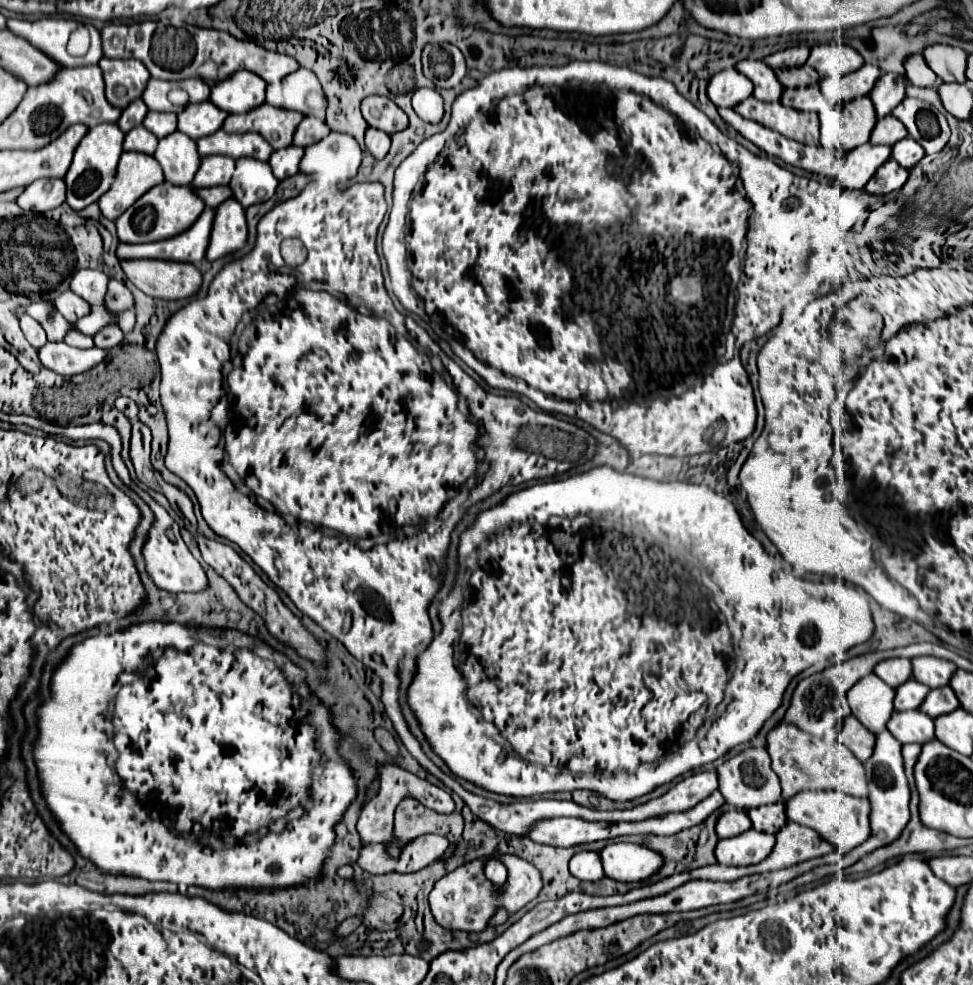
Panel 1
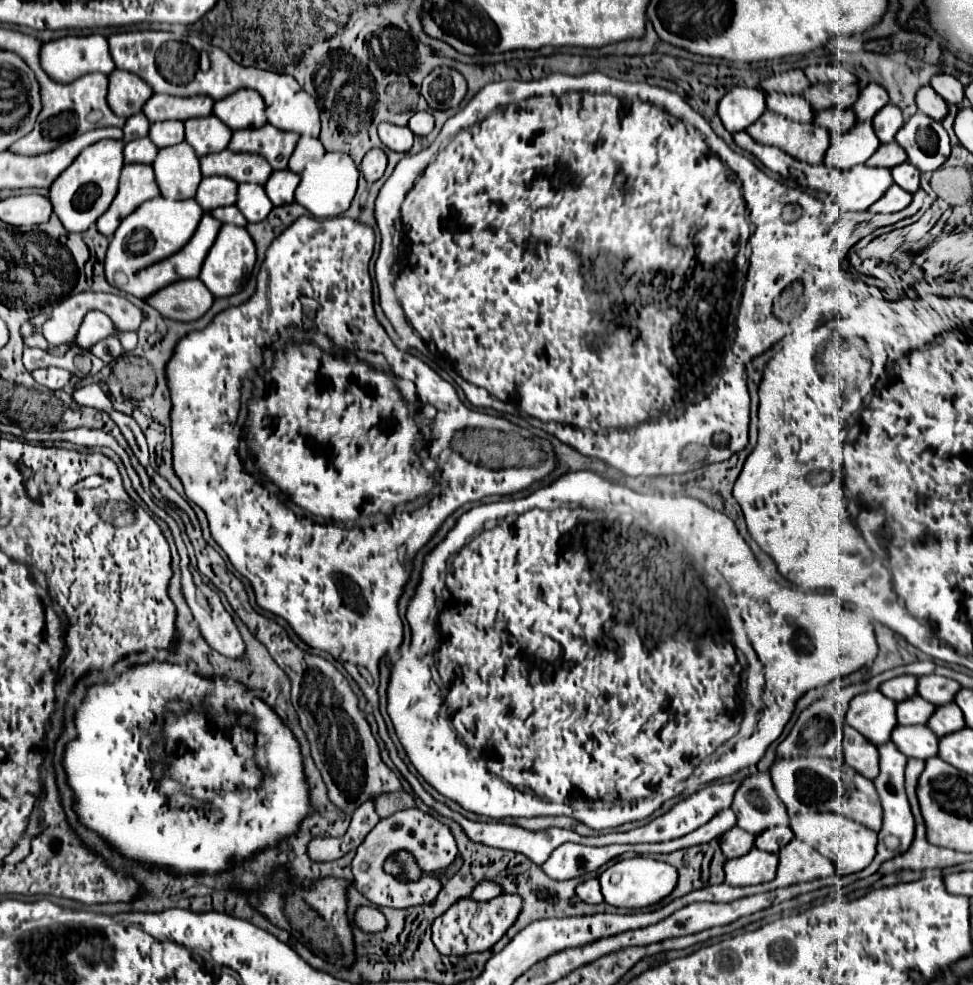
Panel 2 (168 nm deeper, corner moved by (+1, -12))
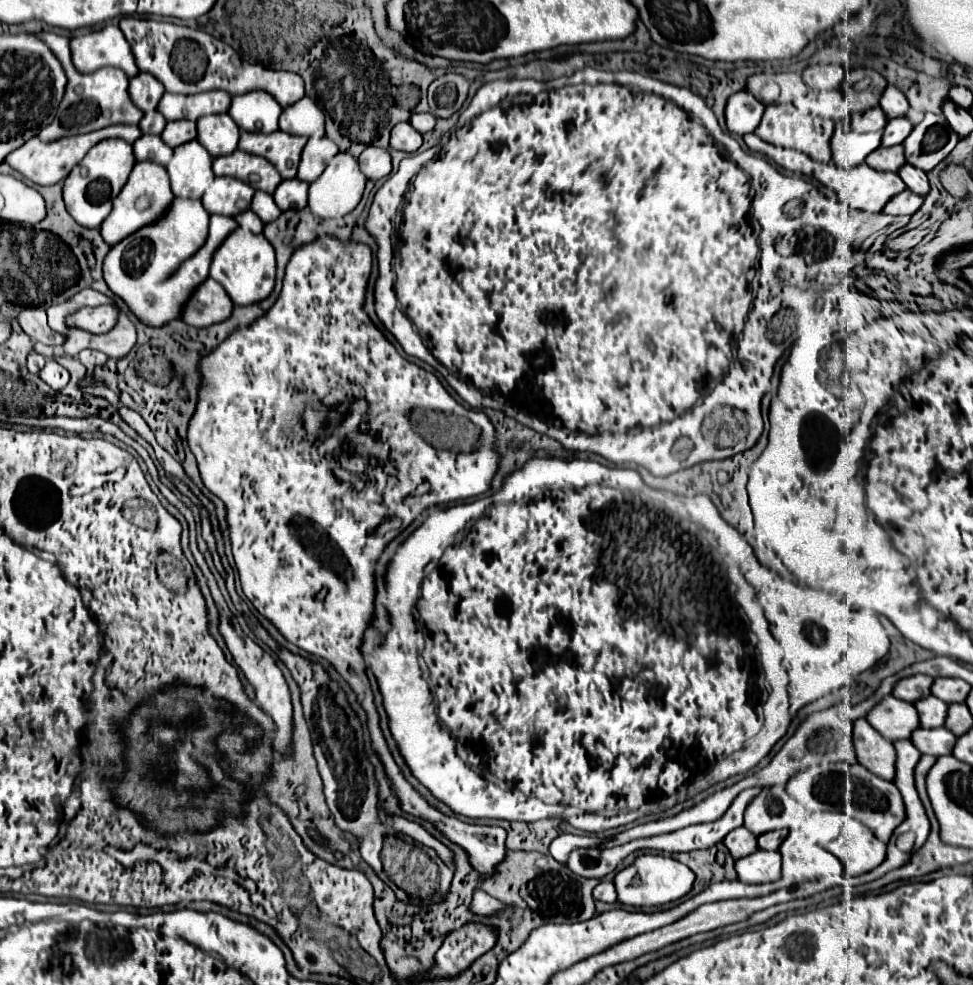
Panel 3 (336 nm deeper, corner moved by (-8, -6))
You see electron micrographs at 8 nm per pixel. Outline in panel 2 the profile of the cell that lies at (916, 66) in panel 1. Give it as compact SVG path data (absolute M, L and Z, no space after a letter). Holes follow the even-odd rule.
M925 85L925 87L921 87L917 91L917 107L925 115L929 115L929 117L933 117L937 121L941 121L947 115L945 101L941 101L941 97L937 97L937 93L933 93L931 85Z

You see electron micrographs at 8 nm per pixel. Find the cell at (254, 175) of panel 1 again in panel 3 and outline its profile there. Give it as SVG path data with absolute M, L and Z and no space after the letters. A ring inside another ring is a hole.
M256 191L254 199L252 199L252 209L254 209L254 213L256 213L264 223L276 221L276 219L280 217L280 213L282 213L282 211L278 209L278 205L274 203L272 195L268 195L268 193L264 193L264 191Z

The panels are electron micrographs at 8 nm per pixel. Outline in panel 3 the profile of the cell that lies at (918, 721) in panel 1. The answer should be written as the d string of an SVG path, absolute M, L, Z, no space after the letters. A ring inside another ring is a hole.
M918 727L910 739L920 753L928 753L934 757L950 755L954 749L954 743L956 743L956 737L950 735L950 731L946 731L946 727L938 727L938 729Z

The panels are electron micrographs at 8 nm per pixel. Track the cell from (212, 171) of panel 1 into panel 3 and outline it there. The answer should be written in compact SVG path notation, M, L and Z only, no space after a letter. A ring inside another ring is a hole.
M216 177L214 183L206 189L202 197L202 205L210 215L226 215L236 217L242 211L250 209L250 199L254 197L254 189L234 177Z

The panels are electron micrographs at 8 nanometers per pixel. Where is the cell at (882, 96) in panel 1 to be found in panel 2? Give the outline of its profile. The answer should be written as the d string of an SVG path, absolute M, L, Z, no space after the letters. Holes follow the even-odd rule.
M893 103L885 105L885 109L881 109L881 113L877 113L877 117L873 117L873 129L881 143L893 141L895 133L899 131L901 125L903 125L901 109L897 109L897 105L893 105Z

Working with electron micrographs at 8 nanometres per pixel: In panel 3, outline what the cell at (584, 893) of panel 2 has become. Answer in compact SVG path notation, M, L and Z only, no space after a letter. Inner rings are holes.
M602 881L594 887L594 899L598 901L604 901L604 903L614 903L616 901L616 889L614 889L614 883L610 881Z

